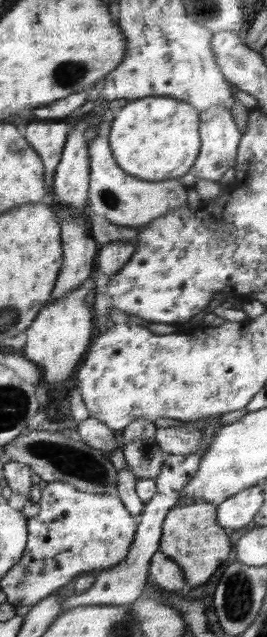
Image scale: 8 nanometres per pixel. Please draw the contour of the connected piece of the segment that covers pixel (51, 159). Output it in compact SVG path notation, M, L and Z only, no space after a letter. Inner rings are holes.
M30 120L26 138L45 160L47 189L52 190L53 178L56 174L60 154L64 154L64 142L68 134L68 126L64 122L46 122Z

